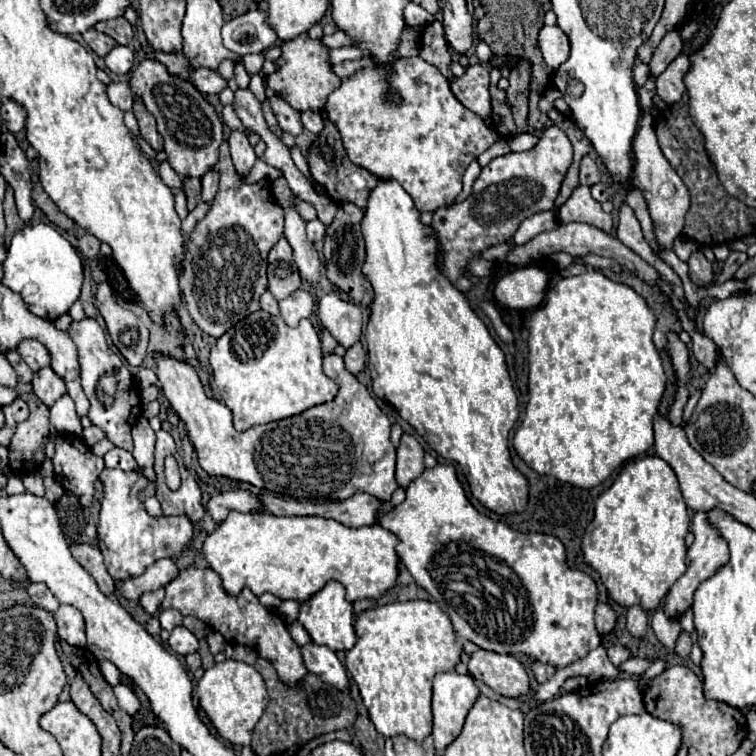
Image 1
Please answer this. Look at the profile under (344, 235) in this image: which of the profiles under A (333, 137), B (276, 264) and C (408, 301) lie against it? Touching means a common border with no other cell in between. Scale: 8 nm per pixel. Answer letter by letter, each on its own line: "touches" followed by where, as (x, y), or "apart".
A: touches (352, 204)
B: apart
C: touches (365, 258)

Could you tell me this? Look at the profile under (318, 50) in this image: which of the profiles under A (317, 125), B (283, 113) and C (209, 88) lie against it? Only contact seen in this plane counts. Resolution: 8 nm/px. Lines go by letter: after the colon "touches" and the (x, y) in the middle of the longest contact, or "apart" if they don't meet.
A: touches (311, 110)
B: touches (287, 103)
C: apart

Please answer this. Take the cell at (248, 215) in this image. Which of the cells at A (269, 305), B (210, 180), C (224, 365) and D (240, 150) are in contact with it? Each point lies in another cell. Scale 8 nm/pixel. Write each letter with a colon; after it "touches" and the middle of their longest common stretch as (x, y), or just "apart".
A: touches (260, 297)
B: touches (218, 183)
C: touches (237, 322)
D: touches (232, 161)

